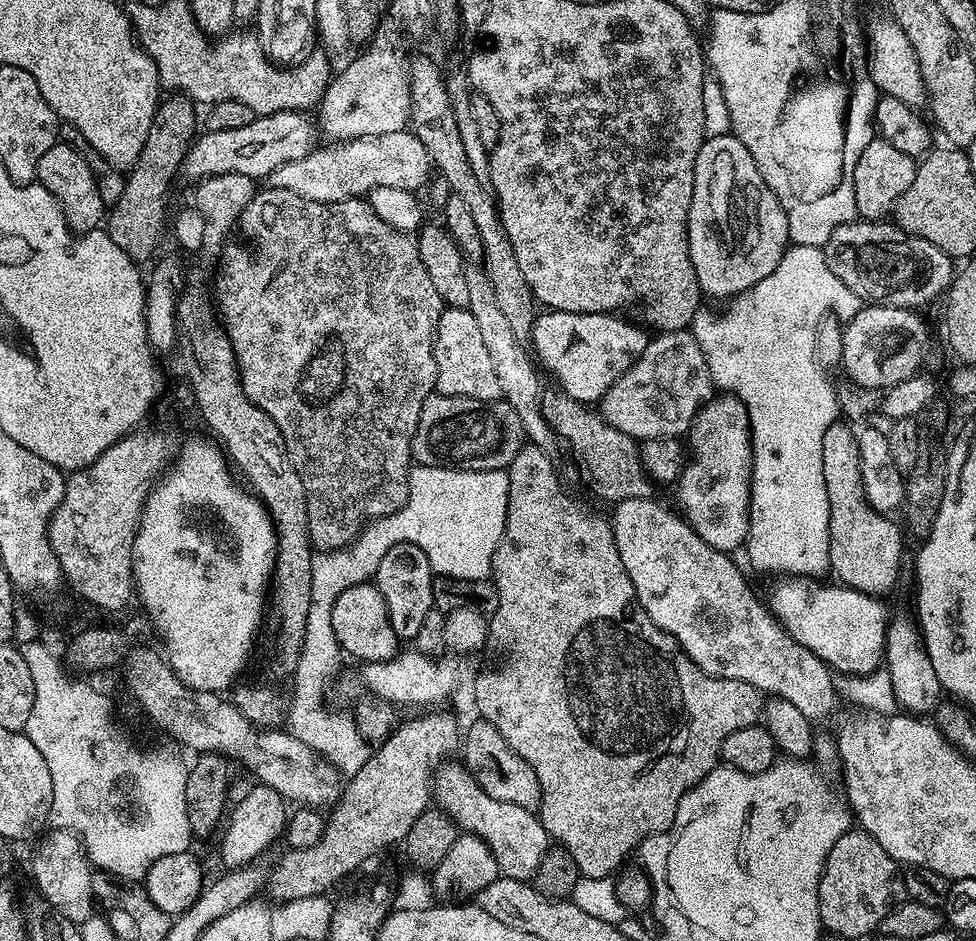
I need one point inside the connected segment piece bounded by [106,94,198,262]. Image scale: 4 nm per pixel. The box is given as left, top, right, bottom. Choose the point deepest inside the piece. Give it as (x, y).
(136, 221)

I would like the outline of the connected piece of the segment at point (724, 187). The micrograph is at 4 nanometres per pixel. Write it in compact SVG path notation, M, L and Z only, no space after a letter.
M731 134L707 137L698 150L694 166L694 198L688 215L690 262L694 266L694 274L698 274L701 293L724 301L741 296L762 282L766 274L774 274L774 266L778 266L789 244L785 205L781 197L775 196L770 186L766 186L754 158L750 158L750 150L746 150L746 146L742 146L742 142Z

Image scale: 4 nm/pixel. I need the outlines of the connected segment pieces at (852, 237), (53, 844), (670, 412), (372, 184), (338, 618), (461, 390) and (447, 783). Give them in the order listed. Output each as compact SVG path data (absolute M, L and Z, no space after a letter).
M856 218L851 223L838 226L822 247L822 251L826 258L826 266L830 266L834 278L849 287L861 302L867 302L872 306L923 309L923 304L936 299L939 301L947 293L954 275L953 257L938 250L934 242L926 242L926 238L902 230L895 222Z
M51 829L36 843L32 874L37 888L55 913L75 924L85 922L94 912L92 866L79 836L68 829Z
M691 331L661 332L653 335L648 341L646 350L610 390L598 402L598 411L610 426L614 426L622 434L637 442L650 438L683 437L692 427L692 422L704 404L714 396L714 385L710 378L710 370L706 366L706 358L702 354L702 346L692 337Z
M411 130L363 136L324 146L328 148L320 147L313 147L306 158L298 158L298 162L278 166L278 170L267 176L267 187L290 190L302 198L310 198L310 202L338 202L363 197L378 186L420 190L427 182L428 175L434 172L426 146L422 146L416 133Z
M375 583L355 584L342 590L342 594L338 594L332 607L332 625L334 638L338 638L341 649L347 655L349 652L354 659L360 660L359 662L388 660L401 651L402 641L394 634L394 626L386 610L386 602Z
M445 307L438 318L436 339L432 342L436 359L435 391L441 396L461 396L475 400L501 399L498 386L498 374L494 374L494 365L486 345L482 342L482 333L478 330L478 322L468 307Z
M445 762L436 769L434 800L457 828L465 833L480 836L494 854L500 875L515 880L531 881L536 875L542 858L548 853L550 837L542 826L539 815L531 808L514 806L514 802L498 802L478 786L471 772L463 763Z

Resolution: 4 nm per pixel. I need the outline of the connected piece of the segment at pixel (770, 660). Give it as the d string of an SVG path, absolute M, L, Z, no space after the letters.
M630 498L629 500L619 501L615 505L616 513L610 516L610 523L612 526L612 533L614 534L614 542L618 546L618 554L622 558L622 566L626 566L626 574L630 574L630 582L634 582L634 590L636 591L636 599L646 610L646 614L655 622L662 630L666 630L674 637L680 648L684 651L695 664L700 667L703 672L710 674L711 676L717 676L718 678L730 678L731 680L741 680L747 684L752 684L756 688L759 688L761 693L771 694L773 697L791 702L793 706L798 706L798 710L806 716L811 722L817 722L828 716L836 708L836 700L838 701L838 688L828 675L830 675L830 669L824 661L820 660L810 650L806 650L806 646L799 644L797 640L793 638L780 625L779 620L772 615L767 603L763 599L759 600L758 597L752 593L752 588L748 585L746 577L740 573L740 568L735 564L733 557L726 552L719 552L717 549L712 549L710 545L707 545L700 537L696 536L695 530L684 518L679 515L674 516L670 509L664 504L659 504L656 498Z

